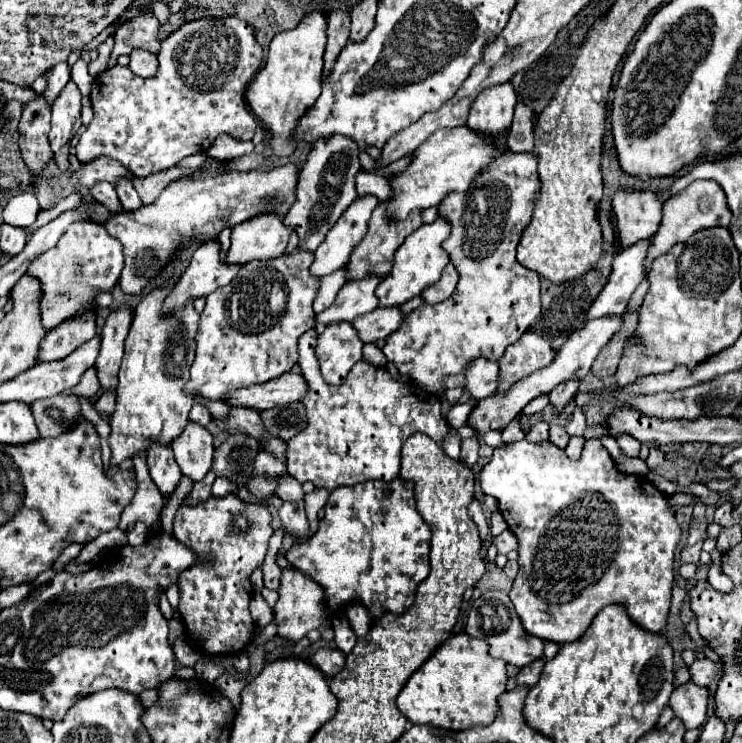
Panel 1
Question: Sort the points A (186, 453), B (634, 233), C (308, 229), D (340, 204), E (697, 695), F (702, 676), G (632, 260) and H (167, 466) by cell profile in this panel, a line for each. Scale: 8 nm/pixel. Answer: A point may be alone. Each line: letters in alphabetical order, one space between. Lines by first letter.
A
B
C D
E
F
G
H

